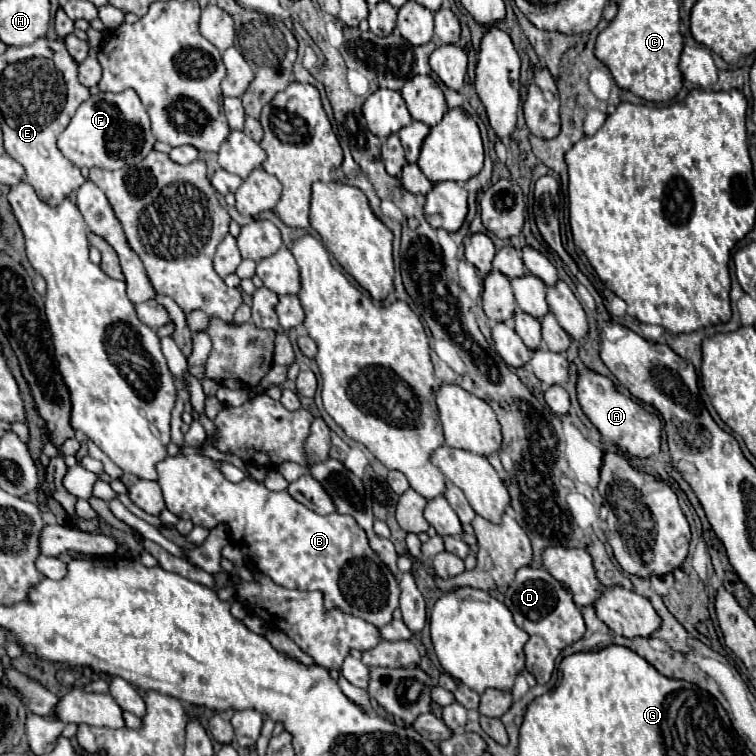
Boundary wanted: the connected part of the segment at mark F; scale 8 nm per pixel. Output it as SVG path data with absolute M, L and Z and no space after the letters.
M127 89L121 93L99 93L81 103L65 131L59 135L57 147L79 169L121 169L123 165L137 165L145 159L155 143L157 139L139 95L133 89Z

